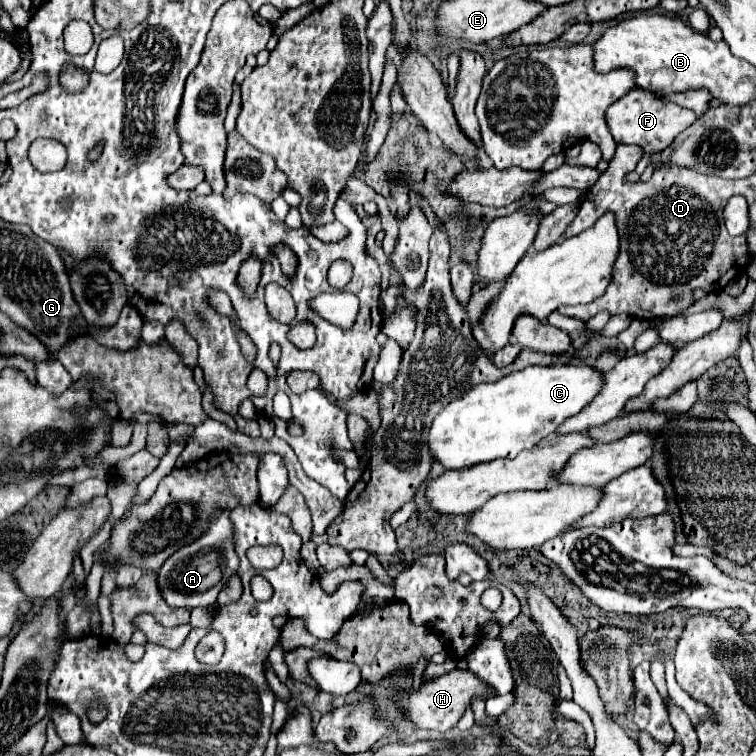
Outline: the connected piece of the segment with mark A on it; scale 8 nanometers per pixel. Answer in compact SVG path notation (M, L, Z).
M220 511L216 521L210 523L210 529L204 533L204 537L182 547L158 571L160 591L170 607L194 609L214 605L220 589L226 585L230 575L238 571L238 557L234 553L234 533L228 513L230 511Z

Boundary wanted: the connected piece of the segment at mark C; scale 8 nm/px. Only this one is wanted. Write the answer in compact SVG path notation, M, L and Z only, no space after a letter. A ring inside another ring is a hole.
M534 365L512 371L494 383L474 385L466 395L450 401L438 417L434 417L428 433L430 457L444 469L456 471L500 457L512 459L552 435L564 419L582 411L600 387L602 373L588 365Z

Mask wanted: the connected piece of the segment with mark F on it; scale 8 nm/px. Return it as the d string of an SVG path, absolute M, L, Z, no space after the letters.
M642 89L628 91L622 99L618 99L614 105L606 109L606 125L610 127L614 141L626 145L638 145L644 149L644 153L664 151L674 141L674 137L680 135L686 127L690 127L690 123L694 121L696 115L690 109L682 109L680 105L674 105L672 101L666 101Z

